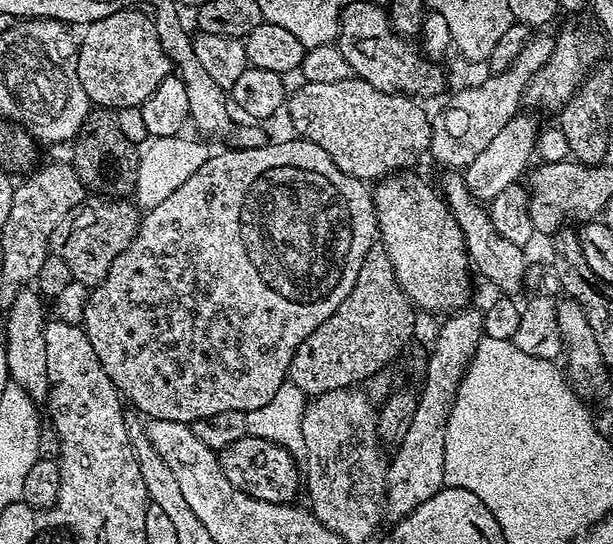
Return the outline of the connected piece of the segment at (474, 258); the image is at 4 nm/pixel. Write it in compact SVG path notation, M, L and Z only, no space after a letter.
M449 170L446 175L448 176L438 183L438 187L454 221L458 221L458 225L462 229L471 266L477 272L480 270L494 286L501 287L501 292L514 293L512 291L518 290L523 285L524 274L528 271L528 259L524 256L525 248L506 241L506 237L502 237L502 233L498 233L498 229L494 229L489 208L473 197L459 170Z

